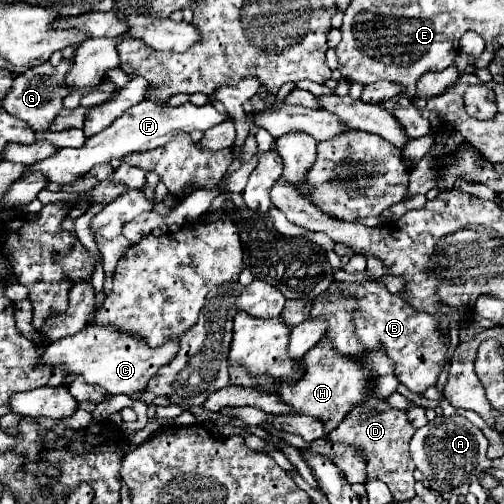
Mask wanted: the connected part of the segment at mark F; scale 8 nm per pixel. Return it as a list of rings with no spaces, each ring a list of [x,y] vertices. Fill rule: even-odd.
[[[144,99],[136,105],[132,105],[128,111],[124,111],[110,127],[106,127],[104,131],[92,135],[84,147],[72,149],[72,147],[62,147],[58,149],[54,155],[46,157],[44,161],[26,165],[22,177],[34,175],[34,173],[42,173],[48,181],[52,183],[72,183],[74,179],[86,175],[92,167],[102,165],[102,163],[112,163],[114,159],[124,161],[126,155],[136,153],[136,151],[148,151],[148,149],[156,149],[160,145],[166,145],[172,137],[176,137],[180,131],[184,133],[192,133],[196,129],[206,131],[214,125],[218,125],[224,119],[232,119],[228,117],[228,113],[218,113],[210,103],[204,107],[196,107],[190,101],[180,105],[180,107],[168,107],[168,105],[158,105],[150,99]]]

